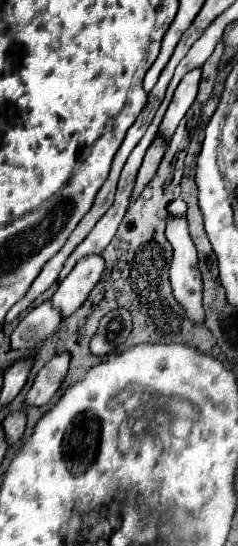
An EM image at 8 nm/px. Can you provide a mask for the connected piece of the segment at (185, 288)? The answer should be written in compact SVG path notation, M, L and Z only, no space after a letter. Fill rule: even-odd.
M170 218L166 228L166 238L174 248L174 258L170 266L170 282L174 298L186 310L188 318L200 326L204 322L202 278L198 270L196 248L188 234L186 218Z

